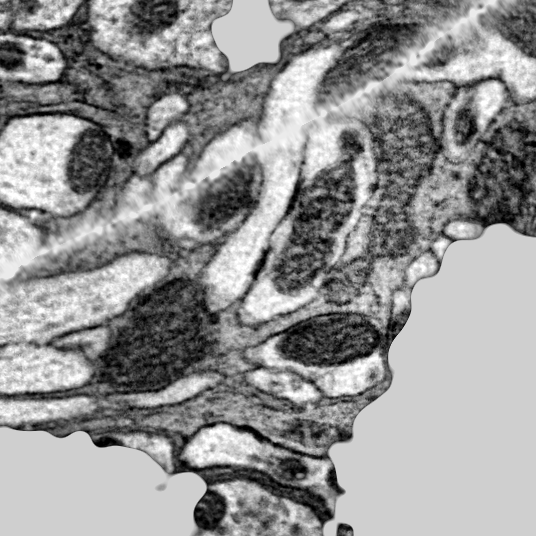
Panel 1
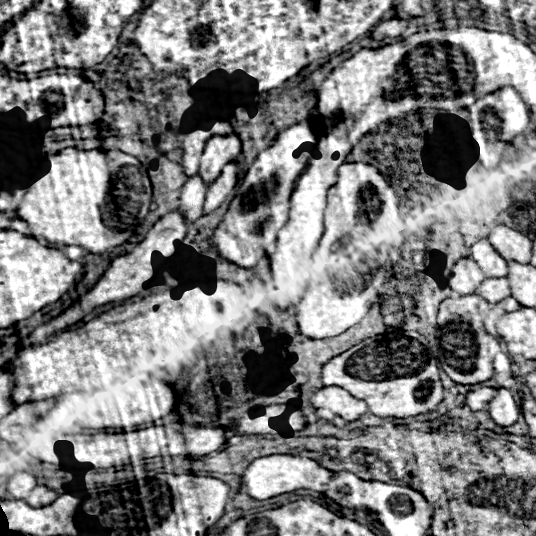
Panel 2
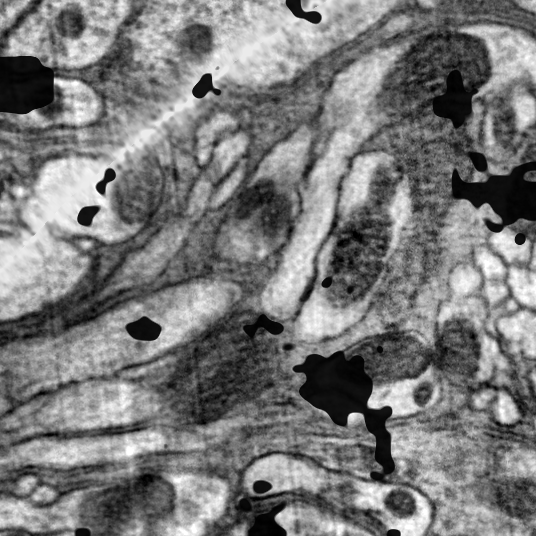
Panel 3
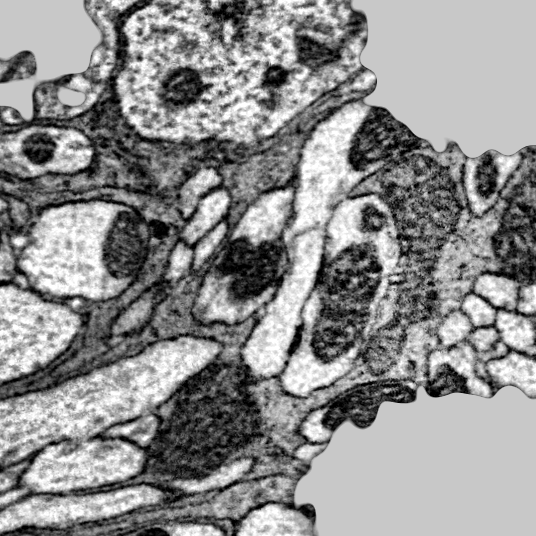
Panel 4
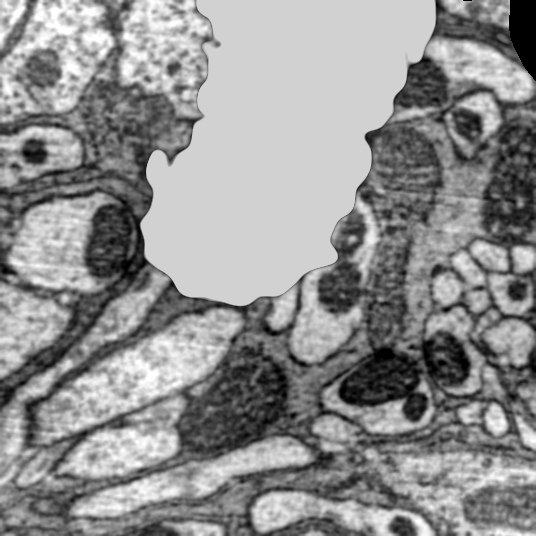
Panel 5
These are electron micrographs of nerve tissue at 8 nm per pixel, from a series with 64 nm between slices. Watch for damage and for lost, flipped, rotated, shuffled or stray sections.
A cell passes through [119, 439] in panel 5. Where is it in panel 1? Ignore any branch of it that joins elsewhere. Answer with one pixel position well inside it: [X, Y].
[12, 370]

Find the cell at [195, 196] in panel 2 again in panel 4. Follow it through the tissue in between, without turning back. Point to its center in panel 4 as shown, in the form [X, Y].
[179, 262]

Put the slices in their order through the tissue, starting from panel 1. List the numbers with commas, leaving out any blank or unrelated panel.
1, 4, 3, 2, 5

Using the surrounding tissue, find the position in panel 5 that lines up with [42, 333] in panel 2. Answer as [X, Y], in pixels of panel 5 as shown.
[42, 383]

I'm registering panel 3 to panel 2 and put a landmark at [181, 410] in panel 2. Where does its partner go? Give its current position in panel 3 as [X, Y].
[181, 409]

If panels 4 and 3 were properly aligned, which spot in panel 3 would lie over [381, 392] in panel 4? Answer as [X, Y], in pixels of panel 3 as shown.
[390, 346]

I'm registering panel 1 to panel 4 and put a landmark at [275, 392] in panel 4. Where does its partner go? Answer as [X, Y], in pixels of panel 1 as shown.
[238, 314]

